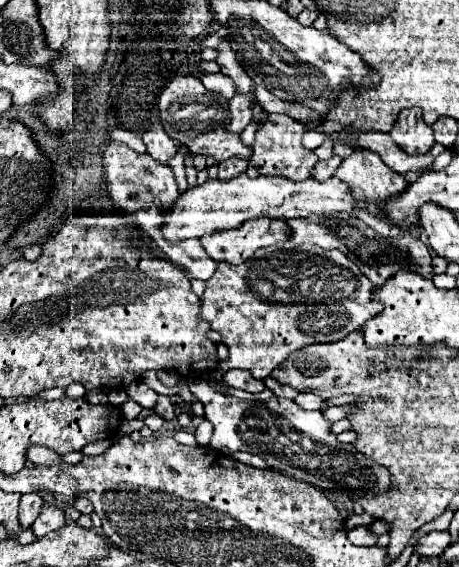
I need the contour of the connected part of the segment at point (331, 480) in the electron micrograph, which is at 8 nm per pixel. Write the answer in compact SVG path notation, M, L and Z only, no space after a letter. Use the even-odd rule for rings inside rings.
M187 381L193 397L205 405L205 417L213 423L215 431L211 437L213 449L247 451L259 455L267 465L293 479L301 479L313 487L319 487L331 501L335 497L347 497L349 501L373 499L383 495L391 487L391 475L387 467L365 459L351 443L339 443L331 431L331 421L323 411L305 411L291 399L273 397L267 401L243 401L217 393L207 381Z

